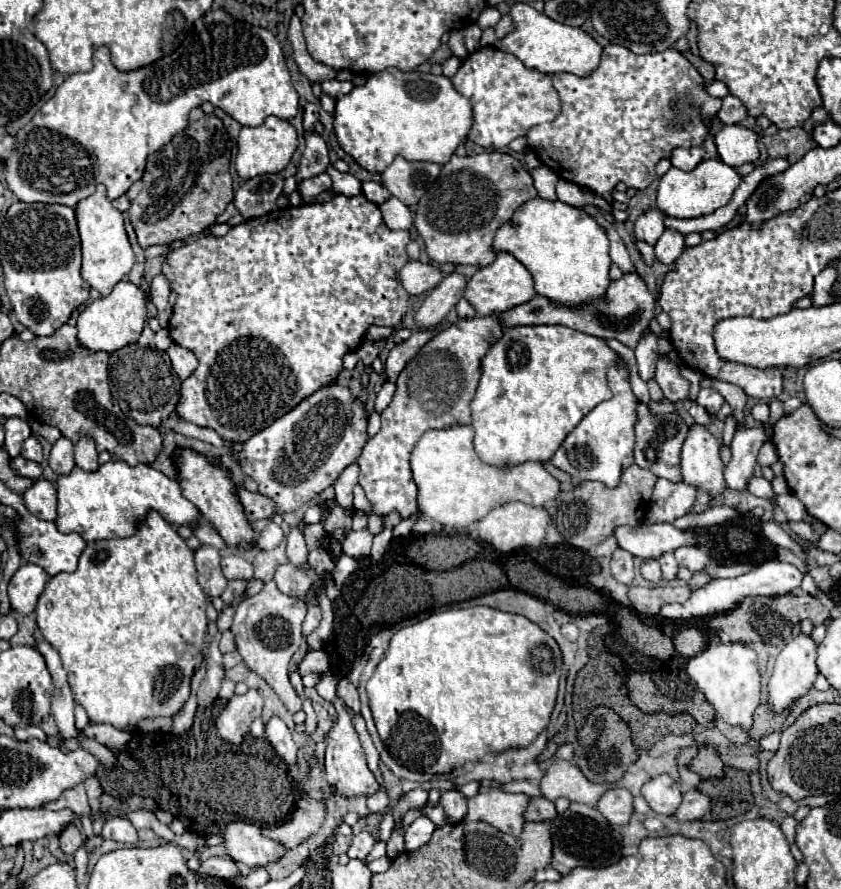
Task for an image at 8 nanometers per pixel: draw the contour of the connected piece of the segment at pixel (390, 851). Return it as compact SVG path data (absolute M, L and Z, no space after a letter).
M399 825L397 829L393 829L391 839L387 841L387 857L395 859L397 855L401 855L405 851L405 843L403 843L403 833L401 833L403 825Z

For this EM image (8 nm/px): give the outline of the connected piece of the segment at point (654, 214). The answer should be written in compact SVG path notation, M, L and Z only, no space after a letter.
M649 209L643 215L639 215L635 221L635 239L643 239L655 245L665 231L663 219L665 219L665 213L659 209Z

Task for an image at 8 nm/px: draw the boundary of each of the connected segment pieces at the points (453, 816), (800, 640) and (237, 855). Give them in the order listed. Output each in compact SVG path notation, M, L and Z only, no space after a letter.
M447 791L443 797L441 797L441 803L443 807L447 807L447 817L449 821L457 823L465 817L465 797L457 791Z
M799 633L783 647L769 679L769 703L775 711L793 705L813 687L819 675L815 657L817 643L805 633Z
M233 821L223 825L223 843L215 847L217 857L233 857L235 861L245 861L245 863L255 863L255 865L269 865L269 861L285 855L285 849L277 843L269 843L263 835L261 829L253 823L245 821Z

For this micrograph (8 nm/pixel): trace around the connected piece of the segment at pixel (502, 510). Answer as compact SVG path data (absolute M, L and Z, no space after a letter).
M507 501L493 511L489 511L481 521L479 521L479 539L491 543L497 551L509 553L519 547L533 547L537 549L545 541L545 531L549 525L549 513L545 507L531 507L521 501Z

